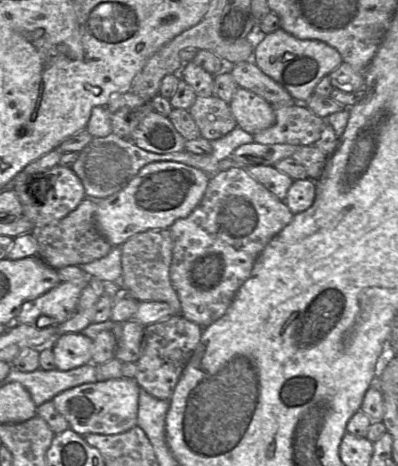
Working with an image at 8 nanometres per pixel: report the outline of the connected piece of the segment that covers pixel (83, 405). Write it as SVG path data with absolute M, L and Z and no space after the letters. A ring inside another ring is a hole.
M134 378L111 379L76 386L56 395L52 402L76 433L114 435L137 425L139 391Z

